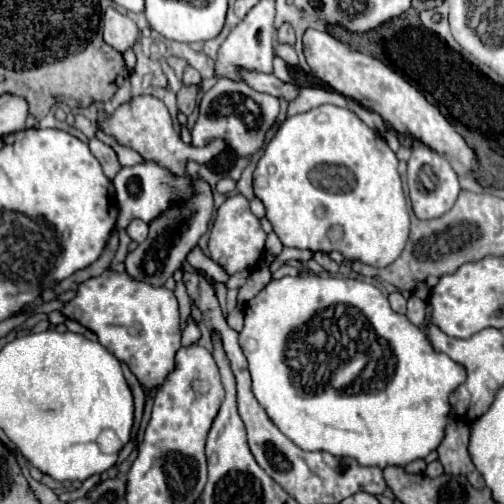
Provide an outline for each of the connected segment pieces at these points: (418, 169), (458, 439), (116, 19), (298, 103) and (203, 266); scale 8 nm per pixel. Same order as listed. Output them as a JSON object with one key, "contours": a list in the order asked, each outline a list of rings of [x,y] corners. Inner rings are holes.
{"contours":[[[[420,144],[412,148],[412,156],[408,160],[408,192],[410,192],[414,214],[420,220],[432,220],[432,218],[440,218],[452,208],[452,204],[460,194],[460,184],[448,160],[436,154],[432,148]]],[[[462,420],[448,424],[446,438],[442,440],[442,444],[438,448],[438,456],[440,456],[438,460],[442,462],[446,474],[466,476],[474,488],[482,490],[484,480],[472,464],[472,458],[468,452],[468,442],[470,442],[470,430],[466,428],[466,424]]],[[[114,8],[106,10],[104,16],[104,40],[116,48],[118,52],[124,52],[128,48],[134,46],[134,42],[138,40],[138,26],[134,24],[134,20],[130,20],[128,16],[116,12]]],[[[300,88],[300,94],[290,102],[286,116],[294,116],[300,112],[308,112],[316,106],[322,104],[334,104],[334,106],[346,106],[346,98],[340,96],[334,90],[324,90],[324,88]]],[[[196,246],[196,248],[192,248],[192,250],[188,252],[186,262],[188,262],[190,266],[194,266],[194,268],[204,270],[204,272],[206,272],[208,276],[212,276],[216,282],[226,282],[226,280],[228,280],[228,274],[224,272],[224,268],[220,268],[218,264],[214,264],[214,262],[202,252],[200,246]]]]}

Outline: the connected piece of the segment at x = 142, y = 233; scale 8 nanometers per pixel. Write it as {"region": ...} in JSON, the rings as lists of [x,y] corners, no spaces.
{"region":[[[134,218],[134,220],[130,220],[130,224],[126,226],[126,232],[128,232],[128,236],[130,236],[134,242],[144,242],[144,240],[146,240],[146,234],[148,234],[148,224],[142,222],[142,220],[138,220],[138,218]]]}

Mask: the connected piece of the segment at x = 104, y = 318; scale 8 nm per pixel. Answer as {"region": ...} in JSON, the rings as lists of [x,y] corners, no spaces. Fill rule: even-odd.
{"region":[[[106,270],[100,276],[88,278],[76,288],[76,298],[66,302],[60,310],[66,318],[80,322],[84,328],[92,328],[92,332],[98,336],[98,342],[112,352],[120,362],[124,362],[130,372],[138,378],[144,390],[160,390],[168,374],[176,366],[176,352],[182,348],[180,344],[180,312],[178,312],[178,300],[172,290],[166,286],[152,286],[144,280],[132,278],[128,272],[116,272],[116,270]]]}

